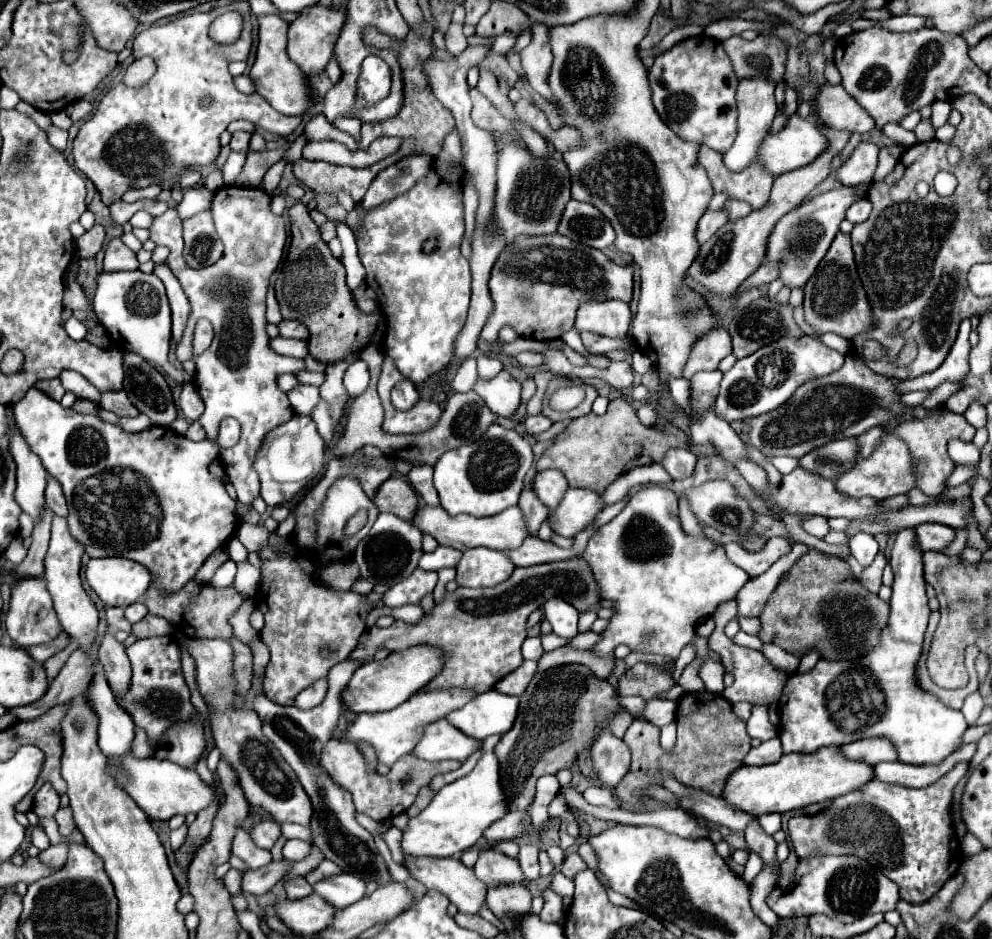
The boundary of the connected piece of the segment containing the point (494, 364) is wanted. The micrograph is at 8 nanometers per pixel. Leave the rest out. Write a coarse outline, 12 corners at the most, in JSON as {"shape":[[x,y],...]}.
{"shape":[[478,353],[478,377],[494,379],[504,365],[490,355]]}

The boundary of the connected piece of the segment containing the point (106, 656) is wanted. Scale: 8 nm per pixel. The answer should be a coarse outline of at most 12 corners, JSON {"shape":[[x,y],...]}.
{"shape":[[108,629],[98,653],[116,695],[130,687],[132,669]]}

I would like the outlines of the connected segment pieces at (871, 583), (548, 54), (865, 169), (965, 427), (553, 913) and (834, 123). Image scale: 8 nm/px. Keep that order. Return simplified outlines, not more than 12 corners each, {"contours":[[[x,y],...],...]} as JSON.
{"contours":[[[884,551],[864,569],[860,583],[870,593],[882,585],[882,569],[886,567]],[[532,25],[520,53],[530,87],[556,105],[548,85],[552,51],[548,27]],[[860,143],[836,169],[842,185],[866,185],[878,165],[878,145]],[[934,407],[892,431],[918,463],[916,487],[940,495],[954,463],[950,439],[972,441],[964,415]],[[550,889],[542,891],[544,909],[542,921],[556,923],[564,913],[560,895]],[[824,83],[814,99],[826,127],[874,129],[872,117],[844,91]]]}

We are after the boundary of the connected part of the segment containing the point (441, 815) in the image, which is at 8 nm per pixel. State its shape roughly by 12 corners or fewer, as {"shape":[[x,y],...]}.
{"shape":[[494,747],[444,785],[402,837],[404,855],[452,857],[508,811]]}

